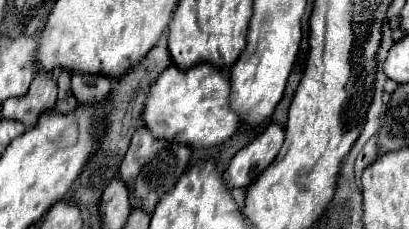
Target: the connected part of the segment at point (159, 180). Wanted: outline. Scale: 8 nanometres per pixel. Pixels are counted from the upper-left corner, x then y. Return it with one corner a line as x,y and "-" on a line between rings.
147,127
137,129
131,139
129,151
125,153
125,159
121,161
119,167
119,177
123,179
123,183
127,183
131,191
131,205
151,213
155,209
159,195
163,195
163,191
169,191
175,179
179,179
179,175
187,169
189,157
191,157
191,149
187,145
155,139

